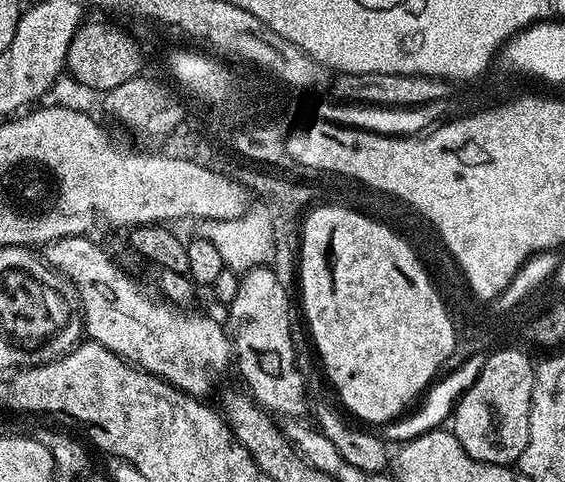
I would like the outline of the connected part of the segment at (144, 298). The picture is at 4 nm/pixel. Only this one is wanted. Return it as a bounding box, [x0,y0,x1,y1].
[43,235,235,399]

